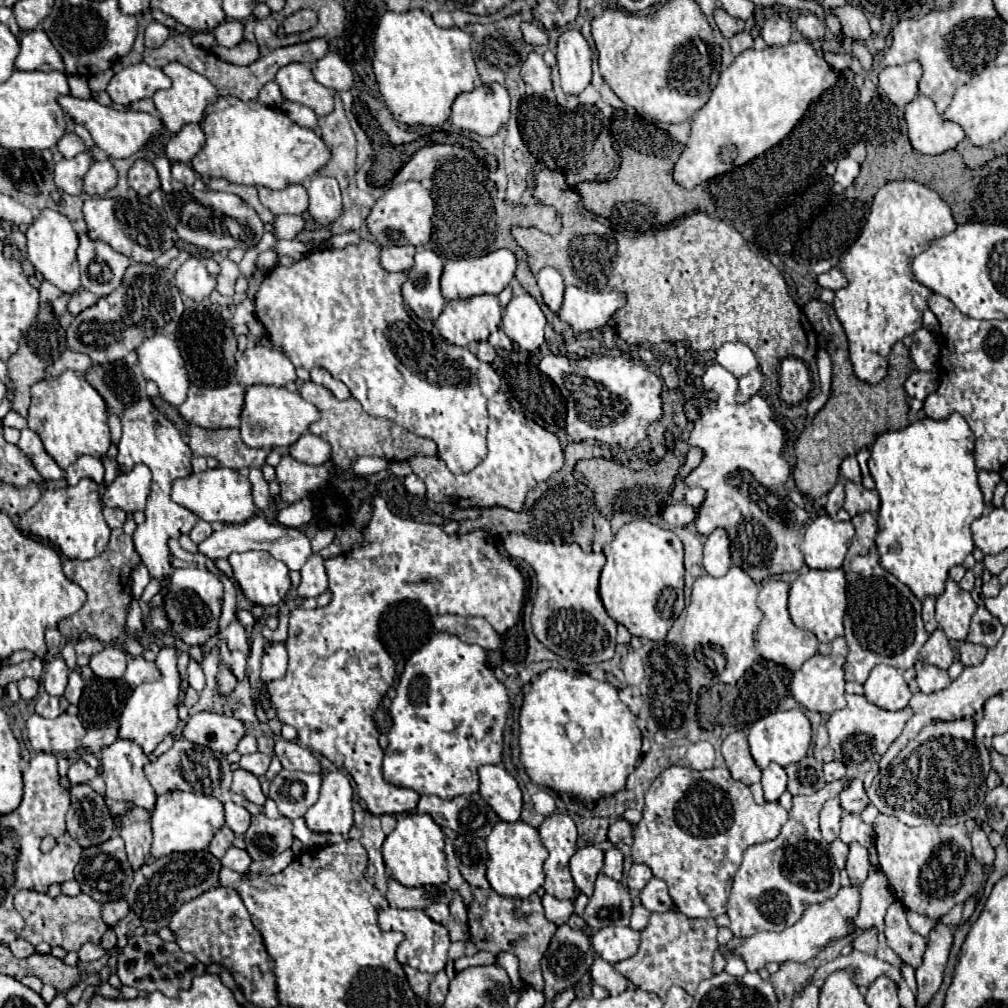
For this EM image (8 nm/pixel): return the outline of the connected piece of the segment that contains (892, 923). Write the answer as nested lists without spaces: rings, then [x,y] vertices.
[[[893,902],[885,914],[885,938],[889,948],[909,966],[917,968],[923,960],[927,940],[915,934],[905,918],[905,908],[899,902]]]

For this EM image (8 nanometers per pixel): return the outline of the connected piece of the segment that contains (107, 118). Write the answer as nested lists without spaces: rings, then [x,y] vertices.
[[[71,94],[59,96],[57,100],[63,108],[65,114],[69,114],[77,124],[85,126],[91,134],[91,138],[95,140],[95,144],[109,156],[109,158],[127,158],[135,152],[139,152],[141,148],[147,146],[147,142],[153,138],[157,140],[161,134],[161,120],[147,114],[147,112],[133,112],[133,110],[115,110],[109,106],[101,106],[99,102],[95,102],[93,98],[83,100],[83,98],[75,98]]]

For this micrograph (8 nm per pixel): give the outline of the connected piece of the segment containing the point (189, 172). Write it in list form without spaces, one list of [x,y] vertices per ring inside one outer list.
[[[173,162],[171,172],[173,172],[173,178],[175,178],[177,182],[183,182],[183,184],[193,184],[195,178],[197,178],[197,172],[195,172],[193,166],[187,164],[187,162]]]

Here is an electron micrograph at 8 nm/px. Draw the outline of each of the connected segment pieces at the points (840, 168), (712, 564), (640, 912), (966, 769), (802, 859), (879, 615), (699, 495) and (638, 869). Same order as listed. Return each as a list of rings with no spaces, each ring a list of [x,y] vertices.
[[[845,156],[837,162],[837,172],[835,172],[833,180],[839,182],[843,188],[849,188],[853,184],[853,180],[857,178],[857,174],[859,174],[859,162]]]
[[[715,530],[705,540],[703,550],[703,566],[707,574],[719,578],[731,568],[731,552],[729,552],[729,536],[725,530]]]
[[[635,906],[633,908],[633,916],[631,916],[631,928],[633,930],[643,930],[645,926],[647,926],[647,922],[649,922],[649,916],[651,916],[651,912],[647,910],[647,908],[643,908],[643,906]]]
[[[955,720],[955,722],[933,722],[925,726],[917,738],[913,738],[889,764],[889,768],[879,770],[879,776],[873,778],[871,788],[867,790],[873,806],[881,814],[897,816],[907,826],[921,826],[921,824],[959,824],[971,818],[977,818],[979,808],[983,804],[987,786],[985,778],[991,770],[989,766],[989,752],[987,748],[973,748],[975,740],[975,722],[973,720]]]
[[[849,776],[835,780],[811,796],[793,796],[789,820],[781,828],[779,836],[773,842],[753,844],[745,850],[727,904],[727,916],[731,918],[729,928],[735,936],[747,938],[767,930],[781,932],[793,926],[807,906],[837,896],[841,888],[839,868],[833,864],[829,852],[825,852],[827,842],[823,842],[819,832],[819,812],[829,798],[839,796],[849,786],[849,780]]]
[[[863,512],[857,514],[853,520],[855,526],[855,536],[851,540],[849,552],[845,556],[843,562],[843,570],[847,574],[847,614],[845,614],[845,640],[849,646],[849,654],[845,658],[843,670],[845,670],[845,680],[853,680],[859,684],[865,684],[869,672],[877,666],[877,664],[889,664],[897,670],[909,670],[917,660],[919,660],[919,650],[927,640],[927,632],[923,628],[923,620],[921,620],[921,602],[917,600],[917,596],[913,596],[913,592],[901,584],[893,574],[885,572],[885,568],[881,568],[879,564],[879,556],[877,556],[877,532],[879,532],[879,524],[877,518],[871,512]]]
[[[687,488],[687,492],[685,492],[685,502],[687,502],[689,506],[699,508],[699,506],[703,504],[703,500],[705,500],[705,492],[703,492],[701,488]]]
[[[633,864],[631,870],[629,870],[629,876],[627,876],[627,886],[631,890],[639,890],[641,892],[651,878],[653,878],[653,874],[651,874],[649,866],[645,866],[645,864]]]

